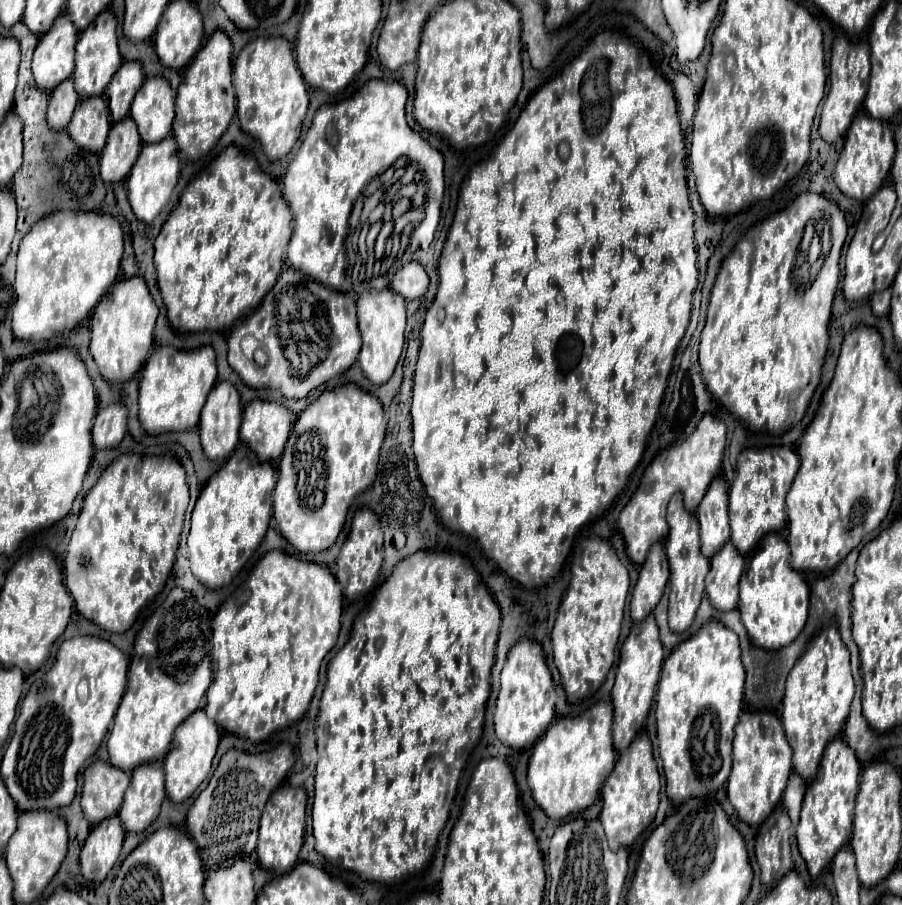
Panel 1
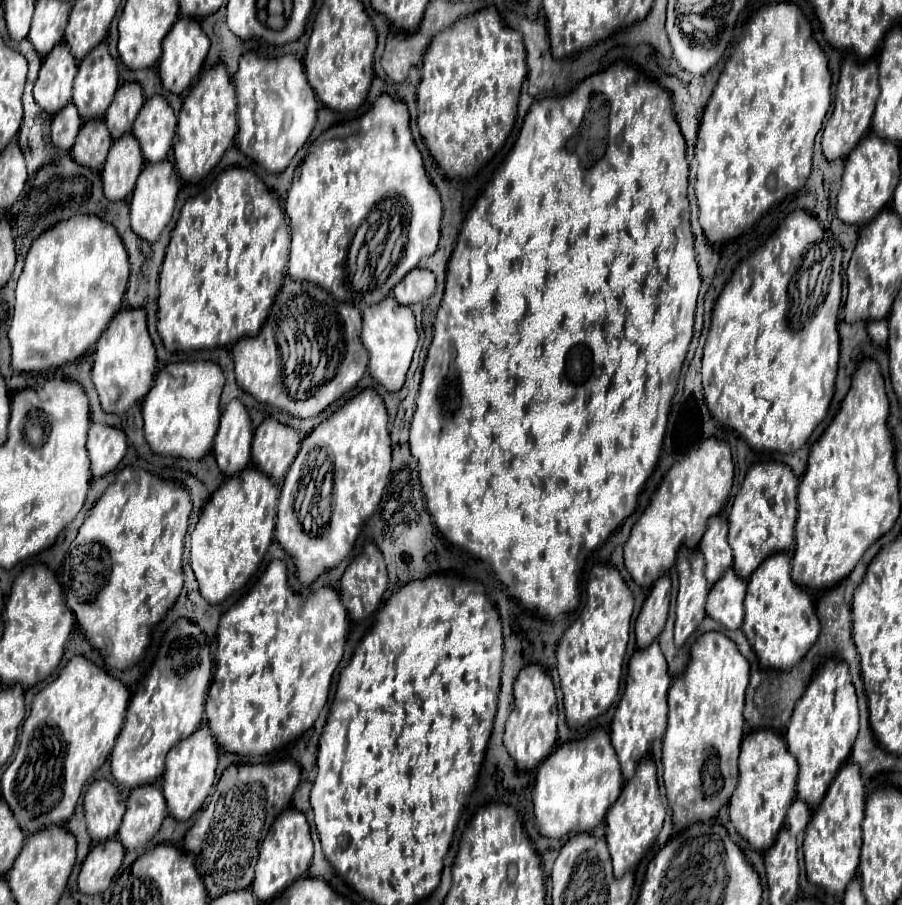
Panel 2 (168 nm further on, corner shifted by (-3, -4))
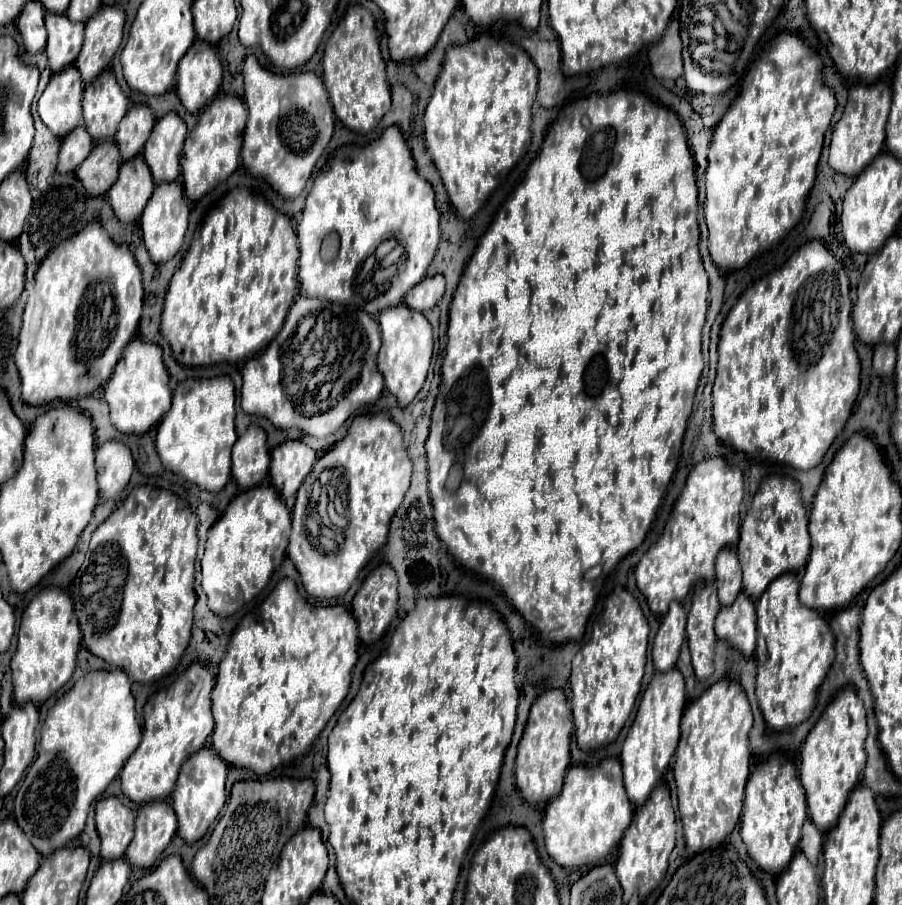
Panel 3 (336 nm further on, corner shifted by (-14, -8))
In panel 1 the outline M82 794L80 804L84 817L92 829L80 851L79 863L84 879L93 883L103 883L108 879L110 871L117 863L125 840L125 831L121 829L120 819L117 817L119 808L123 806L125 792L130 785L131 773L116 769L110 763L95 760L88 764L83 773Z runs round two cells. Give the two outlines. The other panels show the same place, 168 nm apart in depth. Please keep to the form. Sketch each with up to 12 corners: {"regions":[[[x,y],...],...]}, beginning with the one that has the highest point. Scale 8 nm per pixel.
{"regions":[[[95,760],[80,804],[93,828],[117,815],[131,773]],[[117,815],[91,829],[80,851],[84,879],[103,883],[125,840]]]}

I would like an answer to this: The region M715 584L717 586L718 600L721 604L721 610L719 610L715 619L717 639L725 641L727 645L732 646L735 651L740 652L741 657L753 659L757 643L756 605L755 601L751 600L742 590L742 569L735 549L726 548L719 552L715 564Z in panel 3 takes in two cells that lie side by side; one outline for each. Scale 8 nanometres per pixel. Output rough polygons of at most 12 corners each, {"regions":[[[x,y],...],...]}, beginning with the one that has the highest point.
{"regions":[[[735,549],[719,552],[715,584],[721,607],[742,592]],[[744,591],[715,619],[717,639],[754,658],[755,601]]]}

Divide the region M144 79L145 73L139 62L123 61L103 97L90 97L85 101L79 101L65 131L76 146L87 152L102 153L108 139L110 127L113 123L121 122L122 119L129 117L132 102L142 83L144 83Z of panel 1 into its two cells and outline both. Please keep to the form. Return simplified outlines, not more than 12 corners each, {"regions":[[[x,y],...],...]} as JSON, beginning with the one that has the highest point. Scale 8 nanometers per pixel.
{"regions":[[[123,61],[104,95],[112,123],[129,117],[144,79]],[[105,97],[79,101],[65,132],[102,153],[112,125]]]}

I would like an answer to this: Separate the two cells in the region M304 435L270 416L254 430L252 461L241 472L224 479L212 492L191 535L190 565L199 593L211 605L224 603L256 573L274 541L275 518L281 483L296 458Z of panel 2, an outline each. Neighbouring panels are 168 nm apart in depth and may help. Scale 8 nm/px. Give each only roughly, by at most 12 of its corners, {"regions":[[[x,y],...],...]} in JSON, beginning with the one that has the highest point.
{"regions":[[[267,415],[254,430],[251,462],[281,483],[303,439]],[[254,463],[191,535],[199,593],[224,603],[274,541],[280,486]]]}

